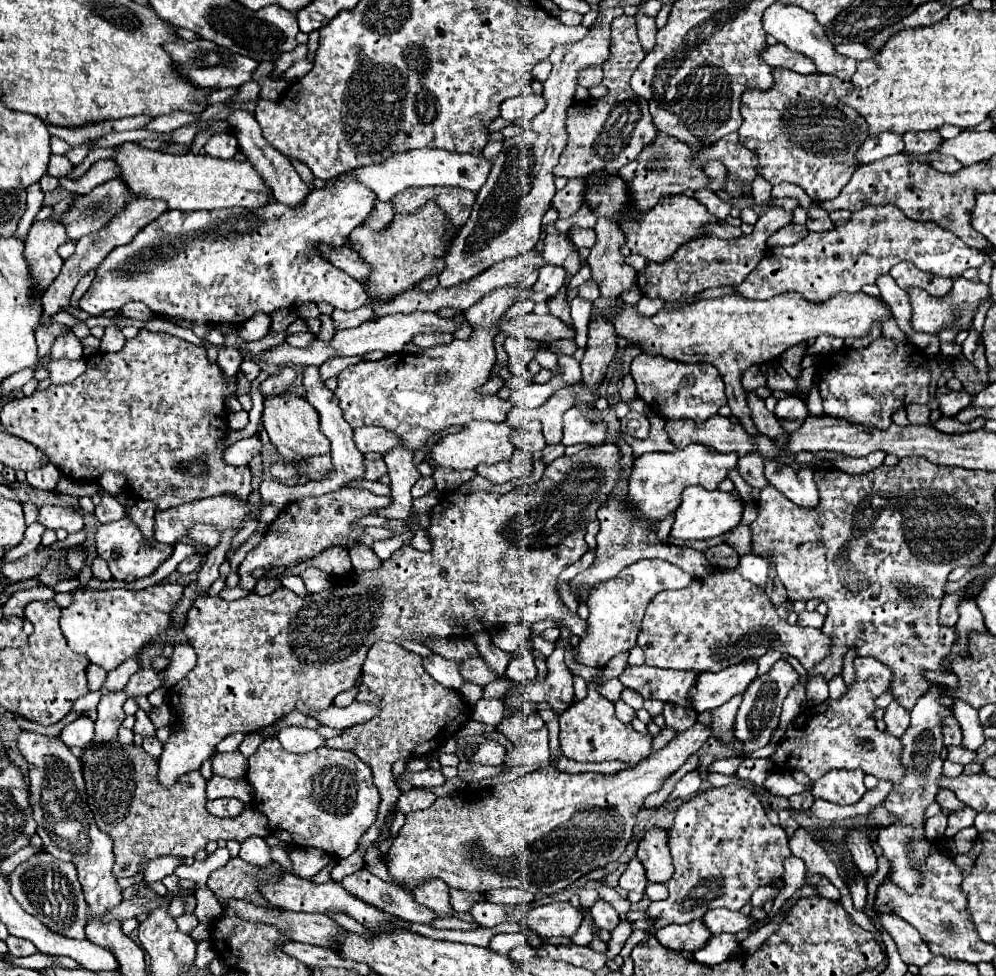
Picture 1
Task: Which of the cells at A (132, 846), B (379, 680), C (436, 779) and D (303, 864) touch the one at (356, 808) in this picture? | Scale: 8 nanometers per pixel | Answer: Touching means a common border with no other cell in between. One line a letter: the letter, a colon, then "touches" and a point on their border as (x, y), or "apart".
A: touches (264, 815)
B: touches (372, 783)
C: apart
D: touches (315, 847)

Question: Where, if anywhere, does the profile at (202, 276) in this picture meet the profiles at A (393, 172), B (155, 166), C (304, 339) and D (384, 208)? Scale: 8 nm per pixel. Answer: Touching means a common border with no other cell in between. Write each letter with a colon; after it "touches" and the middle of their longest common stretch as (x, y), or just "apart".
A: touches (365, 184)
B: touches (222, 208)
C: apart
D: touches (371, 211)

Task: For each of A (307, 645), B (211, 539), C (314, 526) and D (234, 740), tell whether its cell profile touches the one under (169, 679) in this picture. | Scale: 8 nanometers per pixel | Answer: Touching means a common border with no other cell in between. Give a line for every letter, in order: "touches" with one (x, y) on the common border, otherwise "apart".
A: touches (191, 669)
B: apart
C: apart
D: apart

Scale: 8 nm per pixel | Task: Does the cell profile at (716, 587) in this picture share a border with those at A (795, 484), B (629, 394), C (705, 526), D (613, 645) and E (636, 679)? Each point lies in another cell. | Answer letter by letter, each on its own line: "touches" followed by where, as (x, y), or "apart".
A: apart
B: apart
C: apart
D: touches (651, 599)
E: touches (671, 668)

